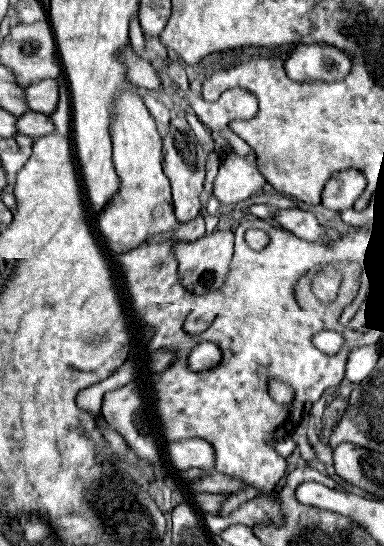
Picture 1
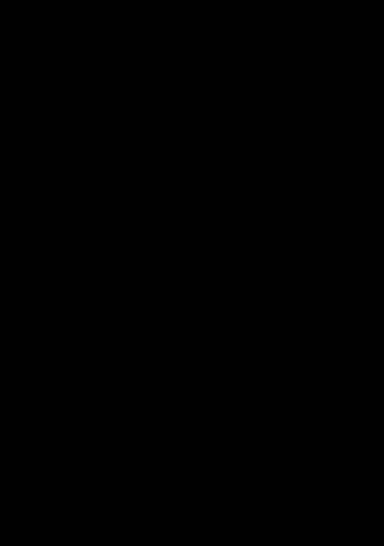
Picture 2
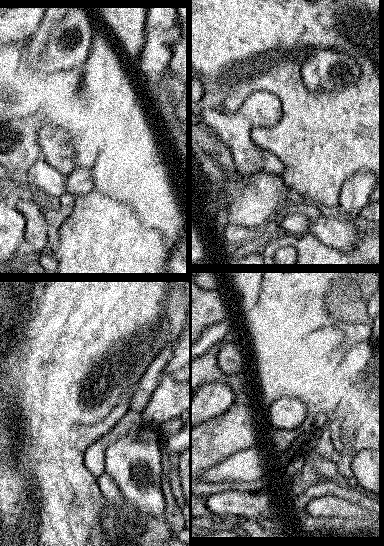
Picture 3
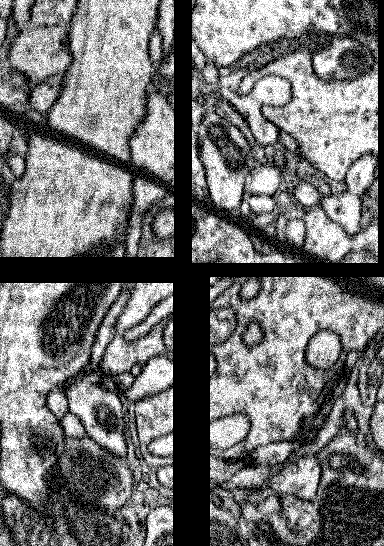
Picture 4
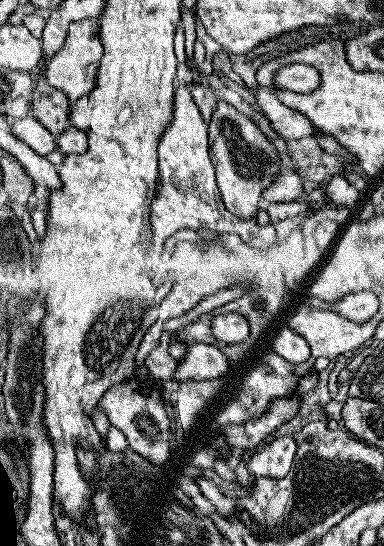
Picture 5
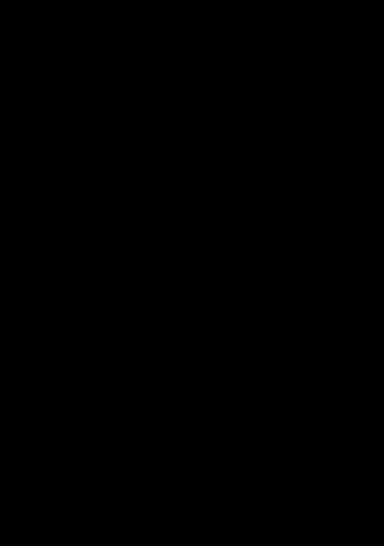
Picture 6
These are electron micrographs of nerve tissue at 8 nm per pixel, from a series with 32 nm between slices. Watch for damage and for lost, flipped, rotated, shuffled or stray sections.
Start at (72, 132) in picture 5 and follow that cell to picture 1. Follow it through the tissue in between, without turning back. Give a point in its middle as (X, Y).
(32, 125)

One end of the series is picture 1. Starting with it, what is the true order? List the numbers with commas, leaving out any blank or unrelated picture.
1, 3, 4, 5

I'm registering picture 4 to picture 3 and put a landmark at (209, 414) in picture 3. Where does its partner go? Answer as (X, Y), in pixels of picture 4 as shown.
(156, 390)

